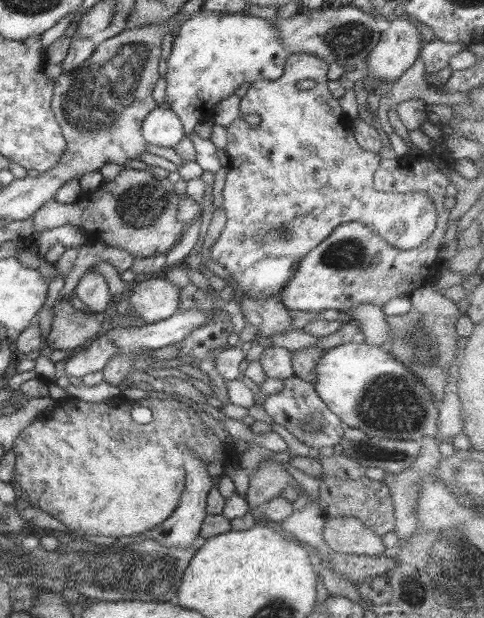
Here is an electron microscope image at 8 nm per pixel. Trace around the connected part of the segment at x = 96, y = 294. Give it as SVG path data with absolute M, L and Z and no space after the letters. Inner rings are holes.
M92 268L86 269L82 273L73 291L91 313L102 313L102 311L110 309L111 294L107 282Z

